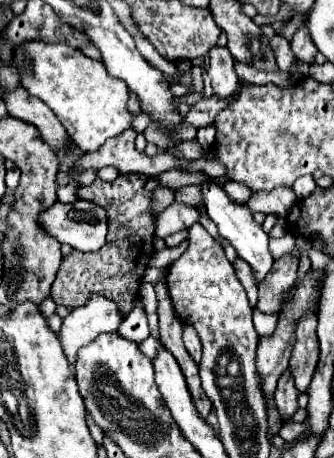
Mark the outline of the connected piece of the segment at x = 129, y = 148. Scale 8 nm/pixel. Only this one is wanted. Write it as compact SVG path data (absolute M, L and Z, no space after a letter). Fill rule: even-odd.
M126 129L124 133L120 133L120 137L112 137L112 141L106 141L98 151L94 153L84 153L80 155L80 159L74 163L74 167L70 169L72 171L86 171L86 169L100 169L100 167L108 167L113 165L119 171L119 173L144 173L144 175L160 175L164 171L170 171L170 169L178 169L178 171L188 171L188 169L196 169L196 171L204 171L204 157L198 159L198 161L188 161L188 159L176 159L174 155L168 155L168 153L162 153L162 155L156 155L156 157L146 157L144 153L136 151L135 139L137 133L134 129Z

